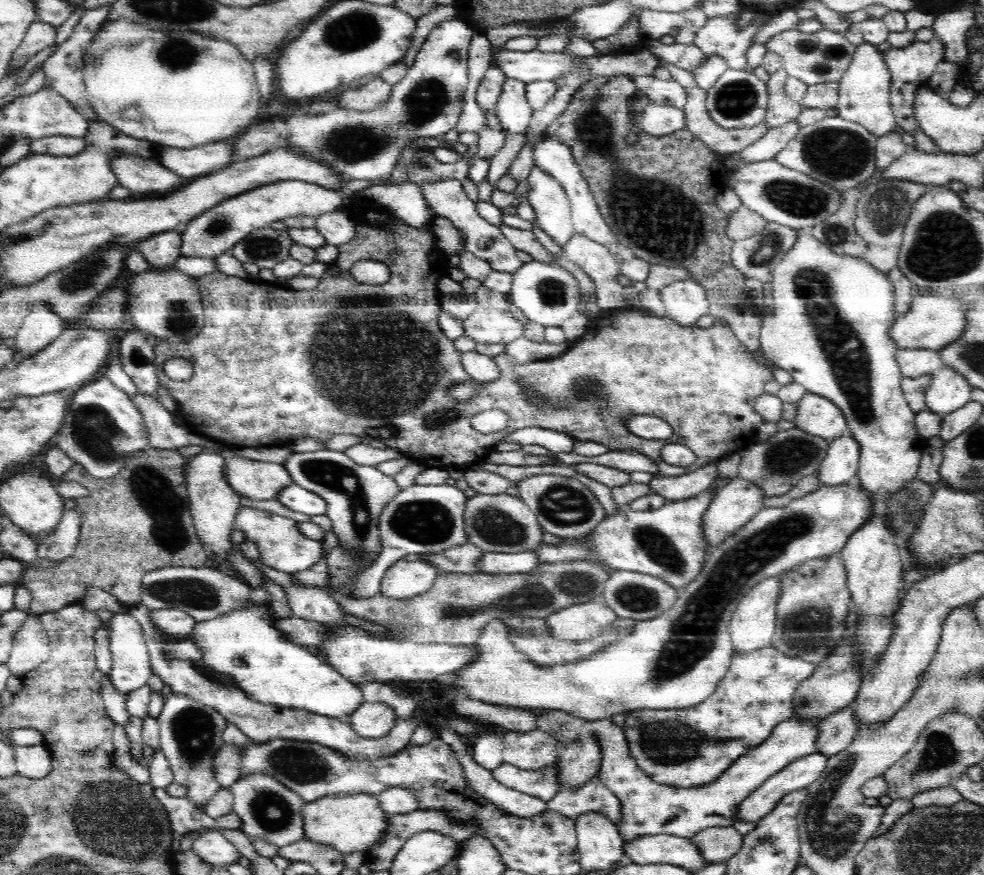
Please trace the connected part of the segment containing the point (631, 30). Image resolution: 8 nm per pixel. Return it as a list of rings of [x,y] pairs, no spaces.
[[[637,15],[631,16],[628,22],[620,27],[613,35],[593,40],[594,48],[600,55],[620,54],[622,52],[632,52],[648,49],[648,42],[652,38],[643,36],[640,32],[640,23]]]

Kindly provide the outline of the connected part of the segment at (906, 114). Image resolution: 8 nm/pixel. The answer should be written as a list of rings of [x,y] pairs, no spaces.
[[[934,36],[928,42],[915,41],[911,45],[892,48],[882,53],[885,65],[891,72],[891,89],[889,99],[894,113],[894,118],[899,129],[906,131],[912,135],[917,146],[917,150],[924,151],[930,154],[938,154],[941,150],[934,142],[932,137],[928,136],[916,120],[914,116],[914,104],[916,91],[919,88],[926,86],[928,76],[932,76],[932,72],[936,70],[936,66],[943,61],[944,49],[942,41]]]

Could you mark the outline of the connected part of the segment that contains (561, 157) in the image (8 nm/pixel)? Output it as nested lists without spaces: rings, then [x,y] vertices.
[[[544,137],[540,142],[534,144],[534,152],[532,152],[535,164],[542,168],[548,175],[552,176],[566,192],[567,198],[571,203],[571,222],[574,231],[577,234],[586,236],[589,240],[598,242],[604,246],[614,242],[614,234],[610,232],[610,228],[606,225],[606,220],[600,214],[598,205],[596,205],[595,197],[592,195],[589,184],[582,177],[578,165],[574,161],[570,147],[556,139]]]

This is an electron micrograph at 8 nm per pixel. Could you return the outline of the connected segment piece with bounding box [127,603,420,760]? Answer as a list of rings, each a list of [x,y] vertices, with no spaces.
[[[138,603],[127,609],[143,628],[146,647],[150,654],[152,673],[168,685],[170,692],[183,694],[224,716],[230,724],[234,724],[254,742],[262,743],[270,739],[294,739],[316,742],[327,746],[344,756],[355,757],[357,760],[375,760],[391,753],[398,752],[409,745],[410,737],[420,724],[406,719],[397,719],[388,734],[379,738],[360,736],[347,719],[321,716],[301,709],[283,708],[274,704],[263,704],[242,691],[228,674],[221,674],[204,663],[203,653],[196,645],[192,636],[180,642],[167,642],[164,633],[156,629],[150,617],[150,609]]]

